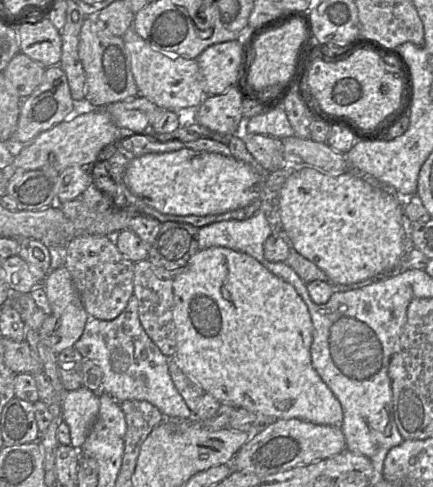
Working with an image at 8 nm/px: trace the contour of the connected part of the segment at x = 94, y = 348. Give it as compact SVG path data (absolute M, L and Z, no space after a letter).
M135 295L130 297L126 308L113 320L100 320L89 316L81 337L73 347L84 359L92 361L102 369L101 390L118 403L125 400L147 401L154 405L165 419L171 420L189 420L194 415L174 386L169 373L168 358L153 343L140 323Z

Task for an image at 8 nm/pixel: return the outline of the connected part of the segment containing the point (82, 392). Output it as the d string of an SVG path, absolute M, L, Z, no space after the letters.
M82 386L68 391L62 403L62 419L70 430L71 446L80 449L99 412L99 392Z

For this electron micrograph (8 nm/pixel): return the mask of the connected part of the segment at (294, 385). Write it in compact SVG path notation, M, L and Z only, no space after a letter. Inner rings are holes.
M210 247L198 250L189 260L185 270L173 279L173 321L176 330L177 349L173 359L182 372L197 383L204 391L221 404L234 408L244 408L254 413L260 427L267 427L278 420L301 419L317 425L341 427L343 410L339 400L331 389L323 382L312 365L310 348L313 340L313 324L307 305L295 288L274 275L254 257L225 247Z

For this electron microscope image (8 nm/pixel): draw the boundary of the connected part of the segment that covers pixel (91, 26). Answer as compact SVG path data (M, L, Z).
M87 16L79 35L79 57L86 77L85 100L90 108L104 108L108 104L133 98L138 89L130 67L130 55L122 37L113 35L95 16Z

